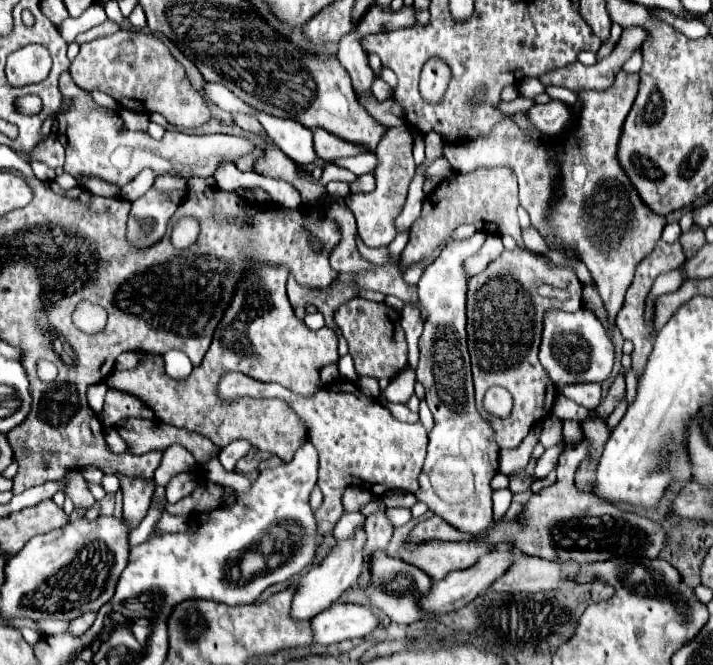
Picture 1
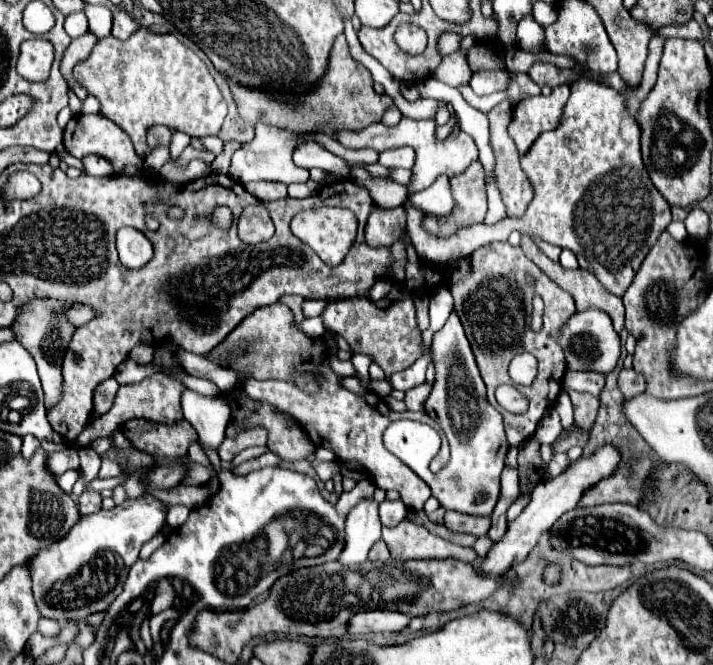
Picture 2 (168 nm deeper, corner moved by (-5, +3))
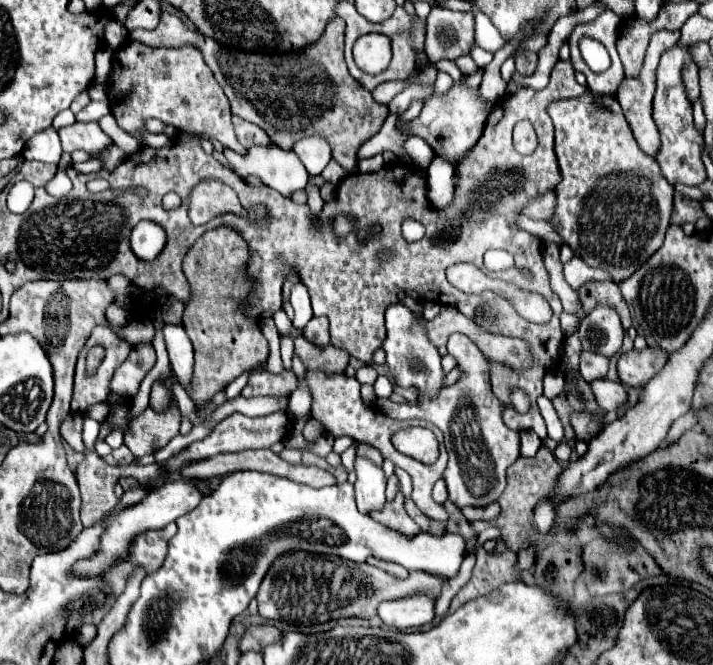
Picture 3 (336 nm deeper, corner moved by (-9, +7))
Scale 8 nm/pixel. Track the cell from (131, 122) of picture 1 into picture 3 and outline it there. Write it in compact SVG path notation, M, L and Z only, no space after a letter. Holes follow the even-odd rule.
M145 131L144 138L146 141L146 145L153 148L161 148L165 146L168 142L170 142L170 138L162 133L150 133Z

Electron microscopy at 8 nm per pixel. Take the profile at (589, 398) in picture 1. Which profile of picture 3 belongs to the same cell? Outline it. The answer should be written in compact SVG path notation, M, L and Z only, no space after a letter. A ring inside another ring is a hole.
M582 351L580 355L580 375L584 381L592 383L608 373L608 359L590 351Z

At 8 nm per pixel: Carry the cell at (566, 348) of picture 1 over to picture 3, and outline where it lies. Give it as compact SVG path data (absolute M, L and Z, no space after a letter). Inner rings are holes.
M596 307L590 315L582 319L578 335L584 351L592 351L610 359L622 347L624 329L614 309Z

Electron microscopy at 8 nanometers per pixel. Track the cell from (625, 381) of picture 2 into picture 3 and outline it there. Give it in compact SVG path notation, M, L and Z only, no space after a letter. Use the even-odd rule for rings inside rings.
M656 349L644 351L628 351L618 361L618 377L624 385L644 389L644 385L664 369L668 357L662 357Z

